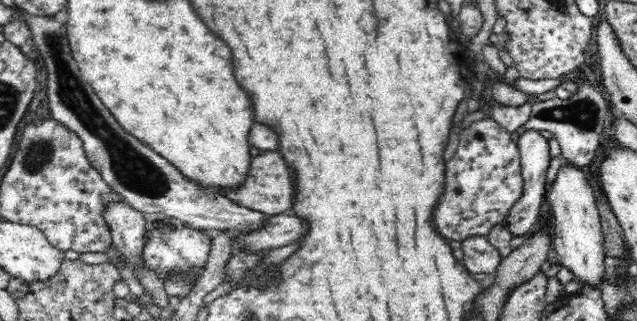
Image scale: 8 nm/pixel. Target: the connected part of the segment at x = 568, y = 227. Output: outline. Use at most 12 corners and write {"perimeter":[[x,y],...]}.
{"perimeter":[[583,167],[549,191],[559,263],[585,289],[604,282],[604,236]]}

